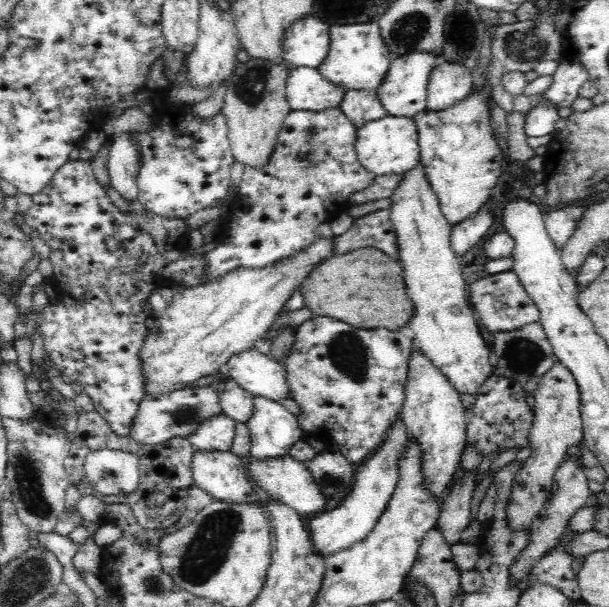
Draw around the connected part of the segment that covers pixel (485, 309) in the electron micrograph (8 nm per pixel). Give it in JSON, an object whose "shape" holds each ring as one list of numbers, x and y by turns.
{"shape":[[513,271,484,274,484,277,468,286,467,292,469,304,485,333,513,330,540,320,539,307,527,295,525,287]]}

